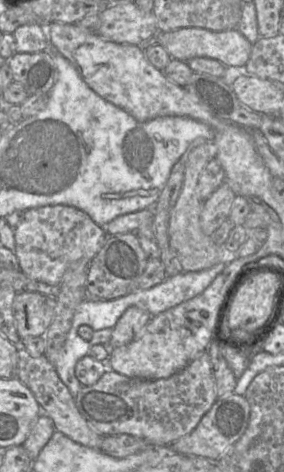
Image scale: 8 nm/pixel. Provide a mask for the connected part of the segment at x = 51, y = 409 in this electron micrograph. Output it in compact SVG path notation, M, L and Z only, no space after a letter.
M22 341L18 347L18 371L17 378L26 385L33 393L37 403L40 406L41 414L44 414L52 419L56 431L59 431L69 437L74 442L94 449L99 449L103 440L101 434L95 431L80 414L75 404L75 398L71 395L67 386L59 378L54 365L48 360L45 355L32 357L22 346Z

